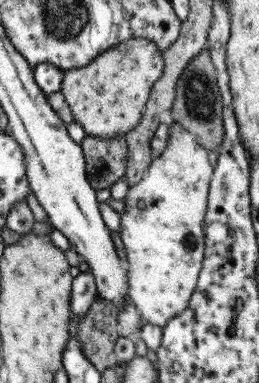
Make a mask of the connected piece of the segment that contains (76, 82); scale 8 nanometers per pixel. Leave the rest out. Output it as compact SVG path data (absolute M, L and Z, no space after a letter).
M127 40L100 53L82 68L64 72L61 93L64 95L74 121L79 123L86 136L82 150L86 161L86 174L96 191L107 189L126 172L128 146L125 135L141 119L152 85L164 72L162 51L151 40Z

